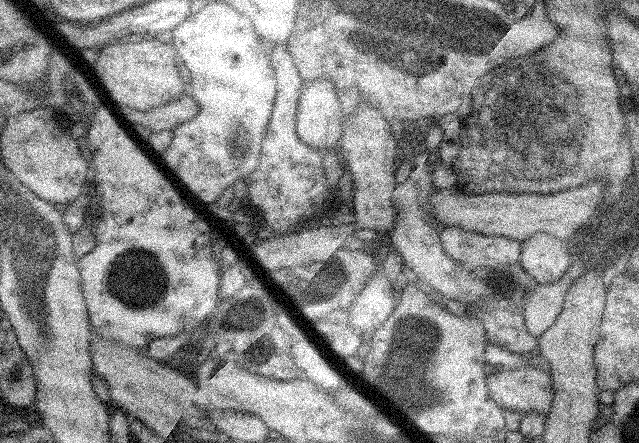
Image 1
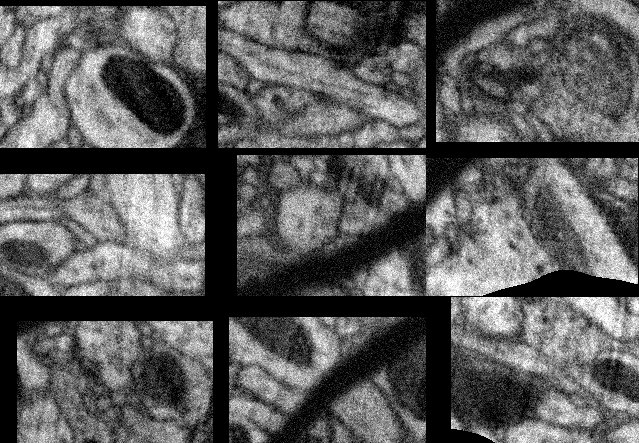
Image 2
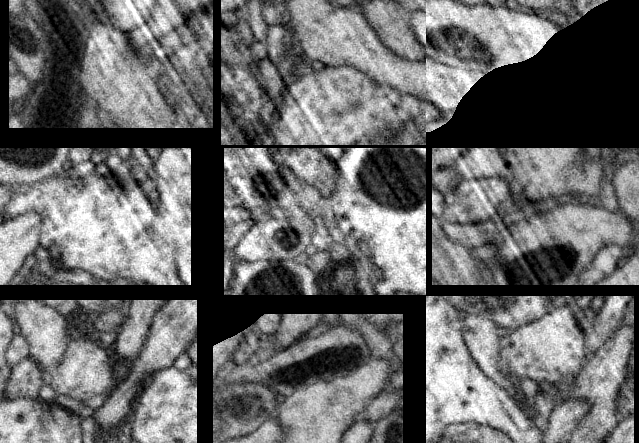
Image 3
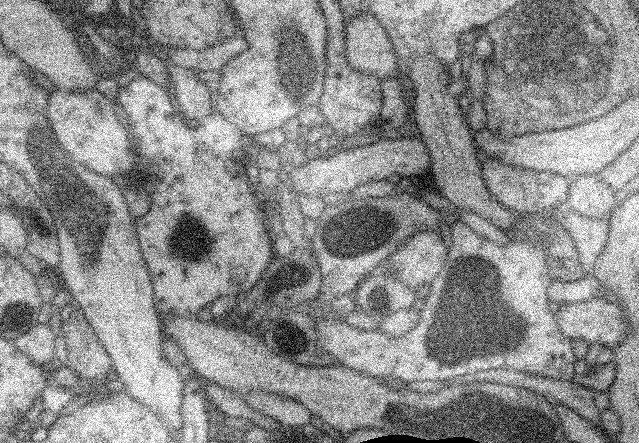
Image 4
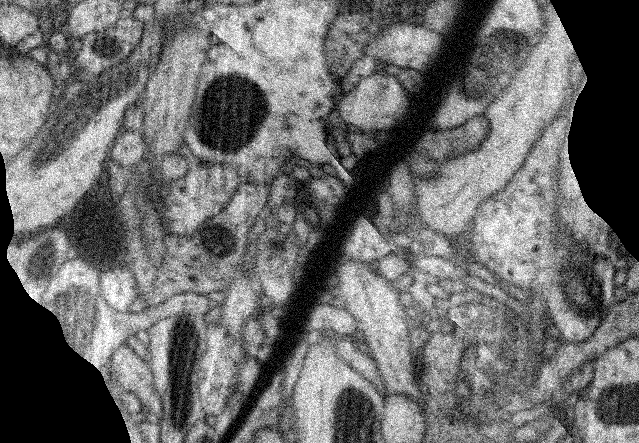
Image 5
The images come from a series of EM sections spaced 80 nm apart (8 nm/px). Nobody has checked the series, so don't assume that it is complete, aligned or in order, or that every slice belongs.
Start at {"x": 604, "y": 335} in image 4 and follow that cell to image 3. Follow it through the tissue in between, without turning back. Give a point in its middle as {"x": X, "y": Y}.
{"x": 476, "y": 200}

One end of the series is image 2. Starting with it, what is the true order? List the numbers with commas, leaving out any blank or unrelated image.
2, 5, 3, 1, 4

